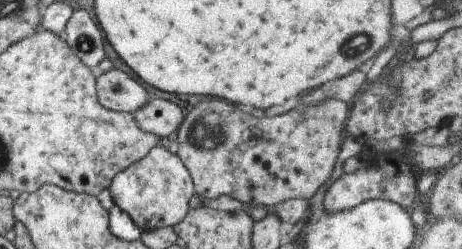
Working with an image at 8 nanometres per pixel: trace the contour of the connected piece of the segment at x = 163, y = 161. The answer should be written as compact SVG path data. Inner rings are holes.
M154 147L140 161L112 176L107 190L113 204L129 215L140 232L172 227L189 208L189 198L195 194L186 166L175 151Z

